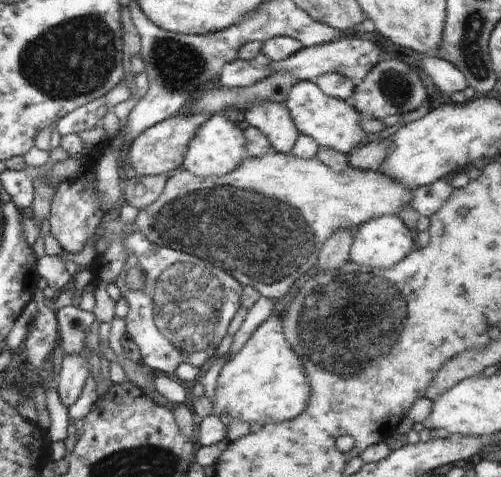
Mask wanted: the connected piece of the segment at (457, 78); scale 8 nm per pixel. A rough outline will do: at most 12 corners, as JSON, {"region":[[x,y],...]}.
{"region":[[436,55],[422,58],[419,68],[442,94],[466,90],[466,77]]}

